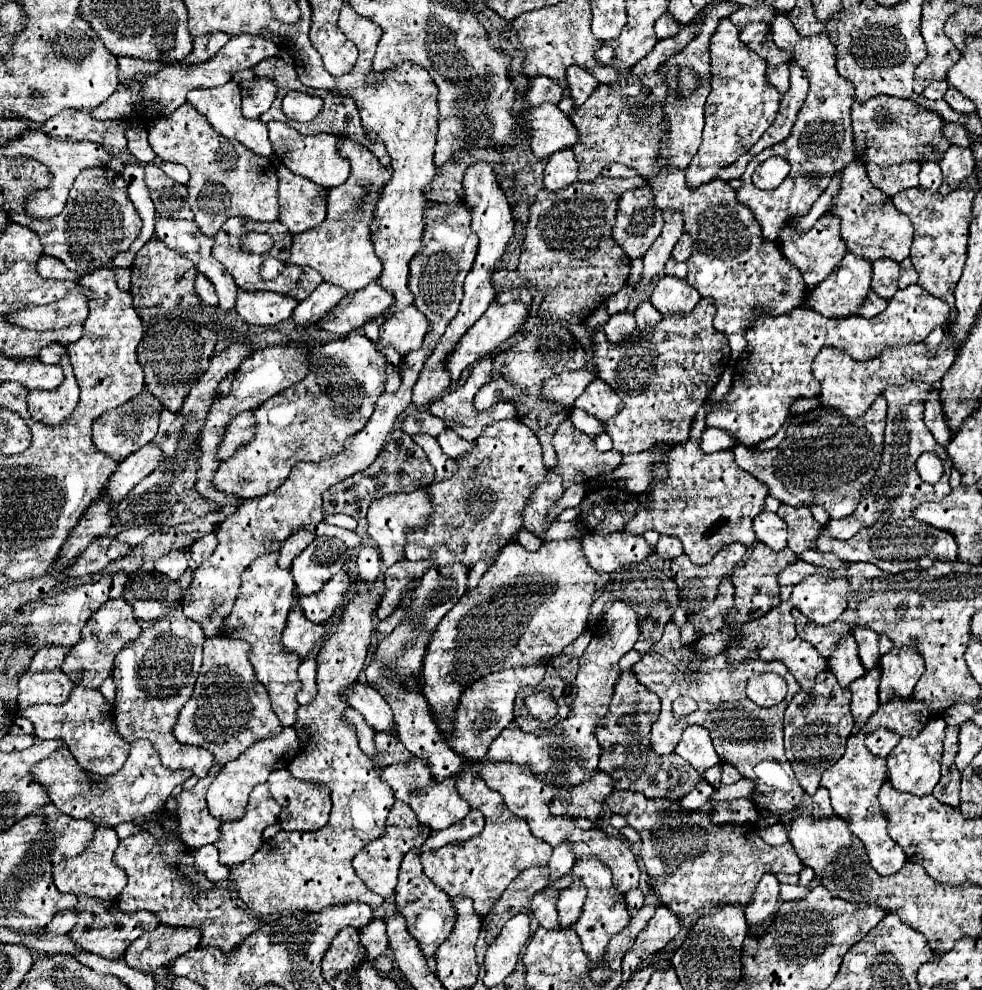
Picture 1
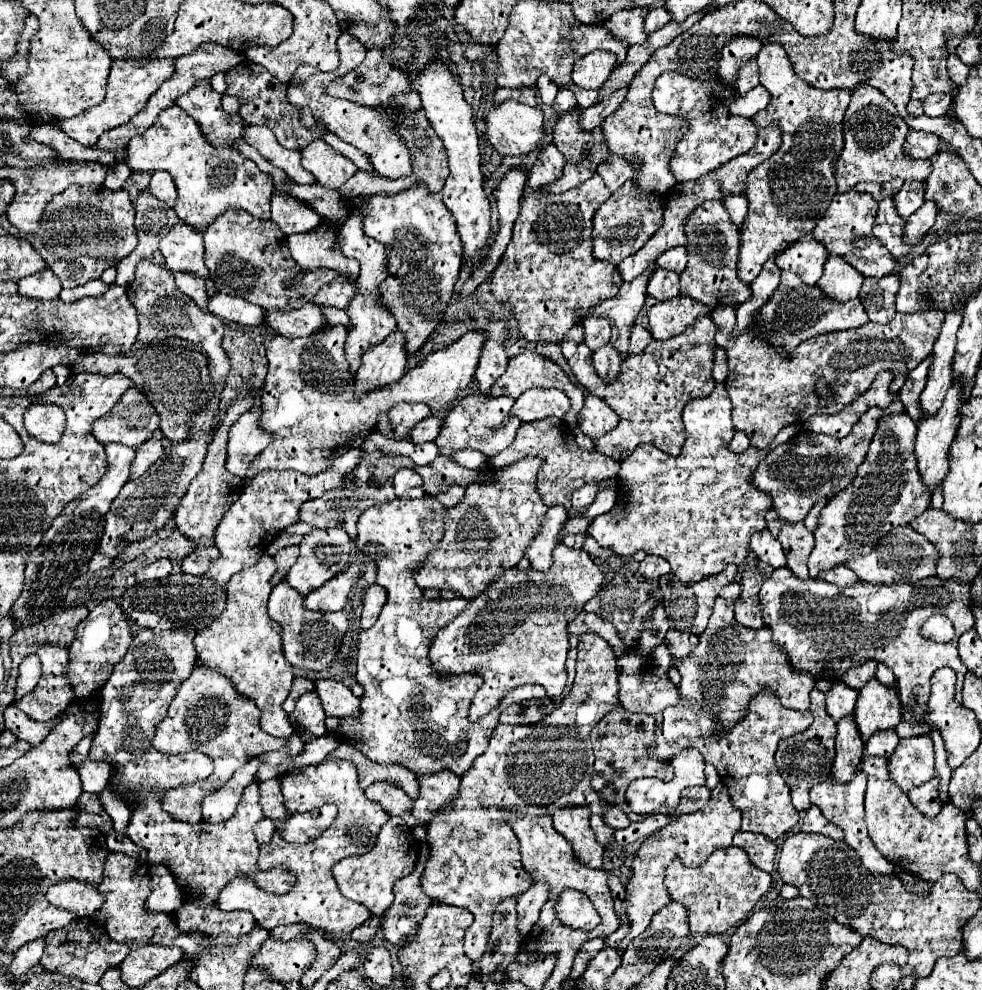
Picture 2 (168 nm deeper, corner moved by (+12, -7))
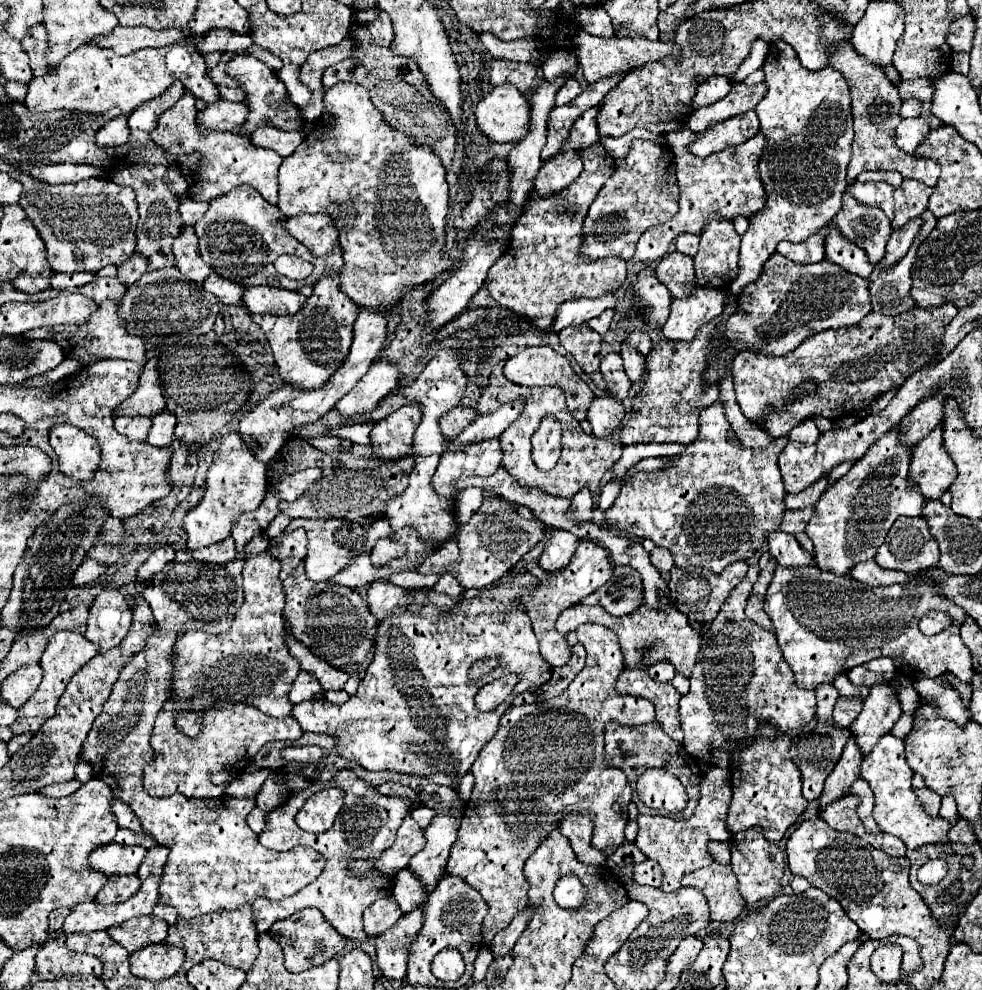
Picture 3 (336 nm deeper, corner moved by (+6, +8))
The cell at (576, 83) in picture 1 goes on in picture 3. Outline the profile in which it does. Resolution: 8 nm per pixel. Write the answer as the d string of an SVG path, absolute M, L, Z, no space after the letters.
M569 78L569 80L559 88L559 92L557 92L557 96L555 96L555 104L557 104L557 106L569 104L573 98L579 96L579 92L581 92L579 82L577 82L575 78Z

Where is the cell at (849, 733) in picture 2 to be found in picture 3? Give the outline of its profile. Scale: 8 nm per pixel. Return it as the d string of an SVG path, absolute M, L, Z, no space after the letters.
M849 736L839 762L835 764L833 772L825 780L825 790L819 798L821 808L825 808L829 802L849 792L849 786L859 778L861 760L863 760L863 754L859 752L859 744L855 744L855 736Z

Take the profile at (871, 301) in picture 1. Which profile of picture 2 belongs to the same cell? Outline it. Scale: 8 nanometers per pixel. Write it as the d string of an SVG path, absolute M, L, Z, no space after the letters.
M781 271L781 281L771 299L759 309L757 313L757 323L761 323L761 333L759 337L767 341L771 347L781 347L787 353L793 351L799 343L813 339L823 333L833 333L833 331L847 331L847 329L857 329L865 323L869 323L869 317L865 315L865 309L861 307L859 299L845 301L845 303L835 303L817 285L805 285L797 275Z

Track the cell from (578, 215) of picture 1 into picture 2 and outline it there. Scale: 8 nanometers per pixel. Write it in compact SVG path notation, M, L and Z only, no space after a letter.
M595 173L579 187L569 189L561 195L549 195L533 189L523 195L521 213L513 227L513 239L491 275L491 293L499 303L507 303L507 309L517 319L517 329L523 339L557 343L575 323L579 323L587 315L591 305L617 295L623 283L617 267L613 263L593 259L591 255L591 247L593 247L591 221L597 207L603 201L607 201L609 195L611 191L605 187L599 173Z

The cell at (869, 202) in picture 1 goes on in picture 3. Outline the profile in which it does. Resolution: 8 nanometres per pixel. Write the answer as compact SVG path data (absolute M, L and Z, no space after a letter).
M849 192L843 194L841 212L831 220L843 238L863 248L871 264L879 264L885 256L885 246L891 236L891 222L879 208L859 204Z

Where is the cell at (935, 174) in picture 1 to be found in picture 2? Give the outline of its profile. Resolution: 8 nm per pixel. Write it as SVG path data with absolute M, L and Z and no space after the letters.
M905 183L901 191L893 197L897 213L907 219L911 213L915 213L925 203L925 185L923 183Z

